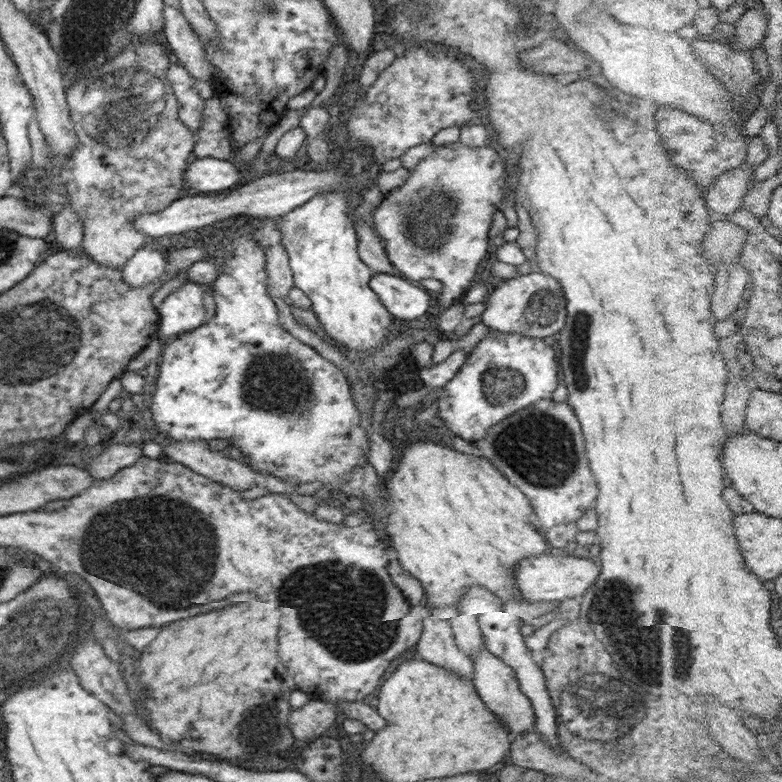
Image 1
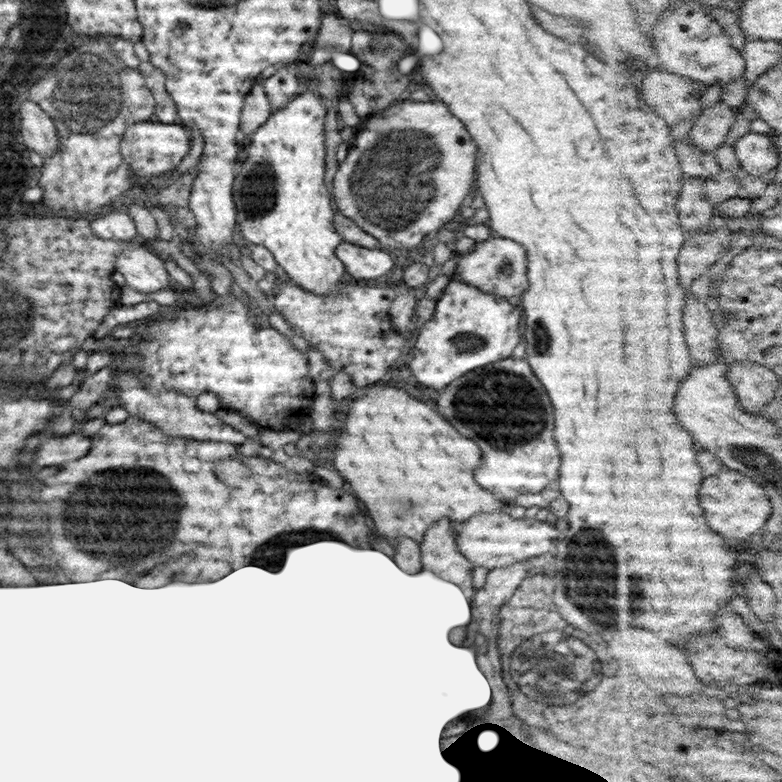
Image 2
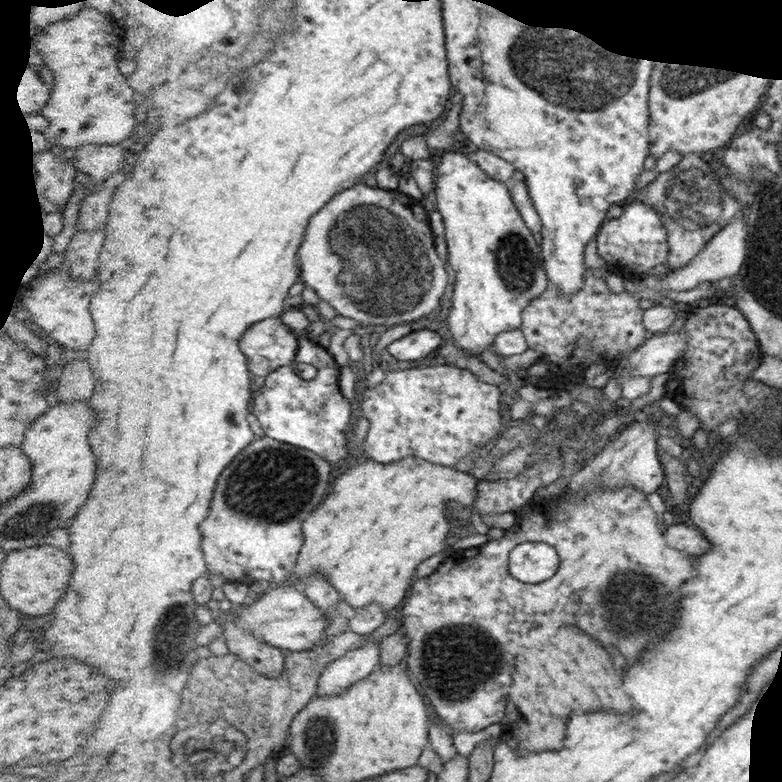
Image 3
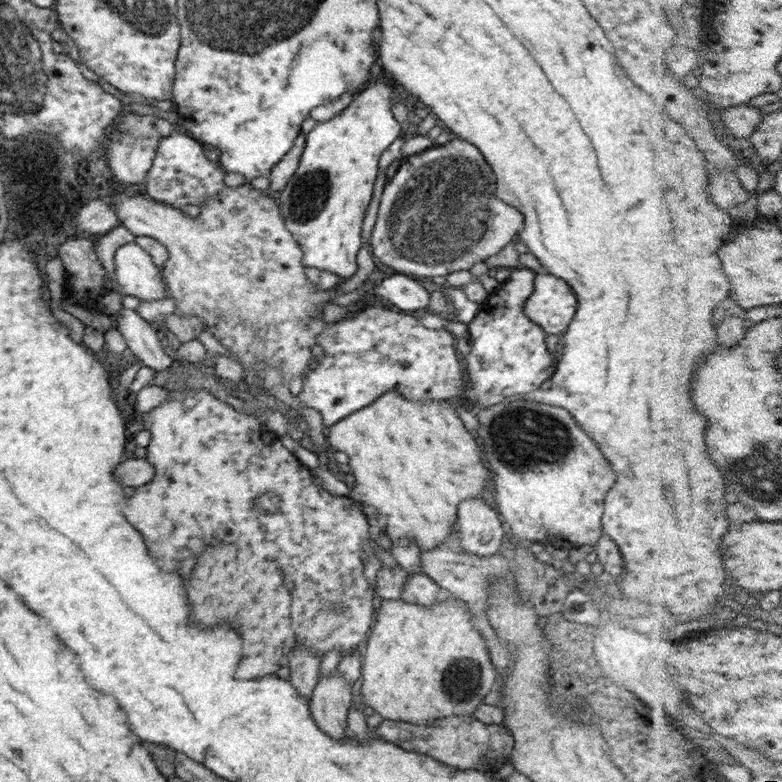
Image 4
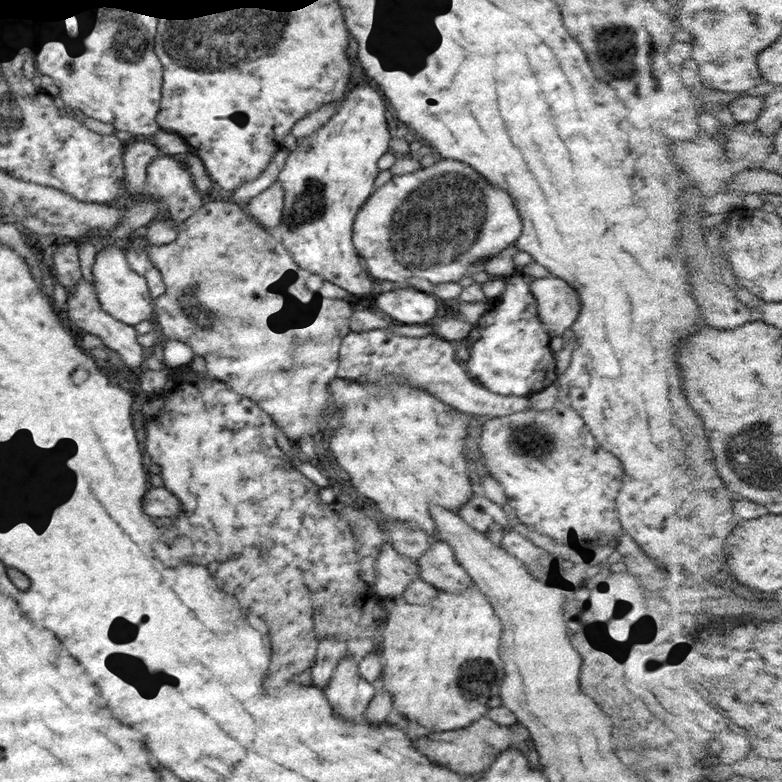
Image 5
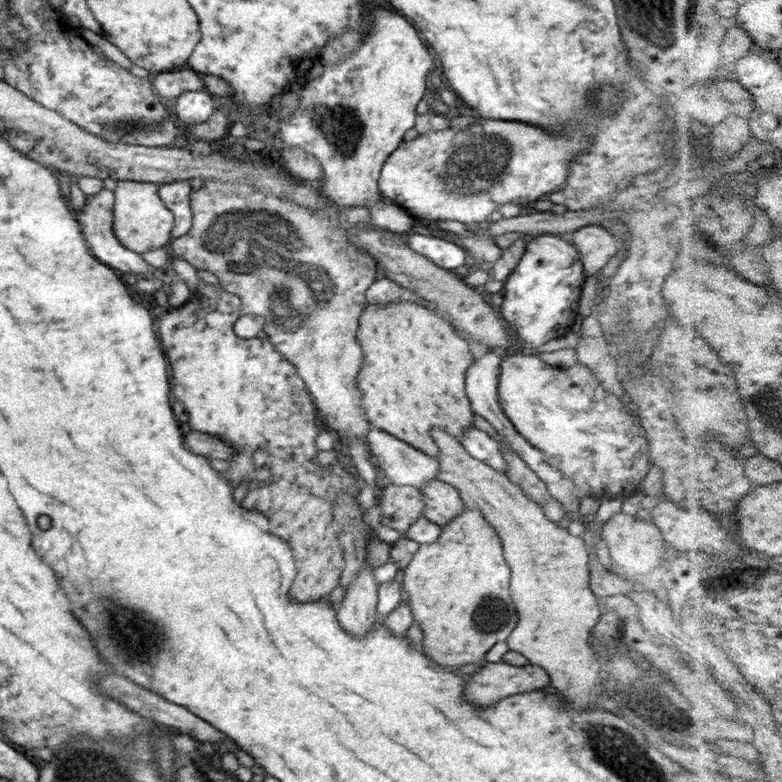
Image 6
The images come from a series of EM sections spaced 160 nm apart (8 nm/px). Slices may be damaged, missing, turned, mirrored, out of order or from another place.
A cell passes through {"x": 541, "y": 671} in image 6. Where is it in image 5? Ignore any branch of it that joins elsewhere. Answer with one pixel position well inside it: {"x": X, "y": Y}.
{"x": 472, "y": 751}

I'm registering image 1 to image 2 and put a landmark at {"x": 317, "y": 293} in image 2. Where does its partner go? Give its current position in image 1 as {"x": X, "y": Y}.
{"x": 349, "y": 327}

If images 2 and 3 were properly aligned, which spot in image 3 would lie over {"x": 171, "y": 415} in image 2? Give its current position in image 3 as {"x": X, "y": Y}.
{"x": 595, "y": 508}

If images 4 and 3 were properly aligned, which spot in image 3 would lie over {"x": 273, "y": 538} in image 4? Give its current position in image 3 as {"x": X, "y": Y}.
{"x": 527, "y": 595}

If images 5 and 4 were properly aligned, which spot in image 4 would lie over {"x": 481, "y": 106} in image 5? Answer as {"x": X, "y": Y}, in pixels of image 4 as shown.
{"x": 494, "y": 97}

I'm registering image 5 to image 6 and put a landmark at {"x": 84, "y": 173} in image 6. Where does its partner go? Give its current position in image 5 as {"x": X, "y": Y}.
{"x": 52, "y": 238}

